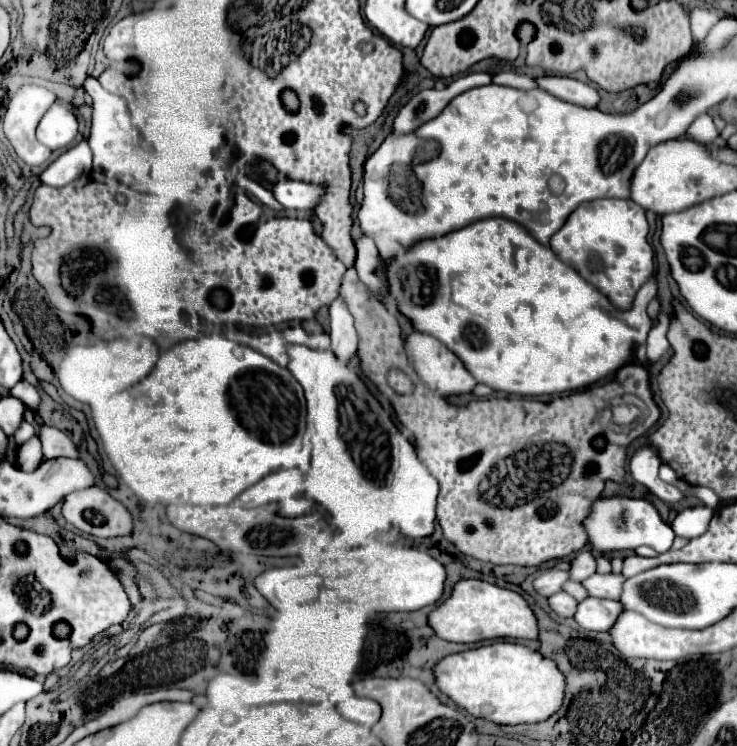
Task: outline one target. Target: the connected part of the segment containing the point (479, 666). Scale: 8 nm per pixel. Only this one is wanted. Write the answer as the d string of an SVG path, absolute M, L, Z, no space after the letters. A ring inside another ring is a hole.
M492 643L470 651L446 655L434 665L436 687L460 709L498 725L538 723L558 711L564 679L552 659L516 643Z

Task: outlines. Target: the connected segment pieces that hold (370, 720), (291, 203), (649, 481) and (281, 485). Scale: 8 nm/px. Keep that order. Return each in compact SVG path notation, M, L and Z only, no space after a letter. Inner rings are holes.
M350 697L348 707L346 703L340 703L336 709L344 719L360 723L364 727L372 727L380 715L378 703L374 703L372 699L364 699L364 697Z
M284 179L272 187L272 195L282 207L306 209L306 211L316 209L324 193L326 193L326 187L322 185L302 183L302 181L292 181L292 179Z
M648 445L634 449L634 453L630 455L630 461L628 461L630 475L638 483L642 483L652 495L656 495L658 499L662 499L666 503L680 501L682 499L682 493L674 485L668 485L668 483L664 483L658 477L660 465L662 465L662 461L658 459L658 455Z
M298 469L290 471L274 471L260 479L256 485L246 489L238 501L244 503L244 507L258 507L272 501L280 501L284 497L298 495L302 489L302 473Z

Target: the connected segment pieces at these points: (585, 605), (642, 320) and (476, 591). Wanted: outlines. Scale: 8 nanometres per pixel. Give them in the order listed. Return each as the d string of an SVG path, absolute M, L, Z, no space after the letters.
M586 597L578 603L574 621L586 631L608 631L614 625L614 619L618 619L620 611L622 605L618 601Z
M502 217L482 219L482 221L476 221L476 223L470 223L470 225L462 227L458 231L452 231L448 235L434 237L434 239L422 239L422 241L418 241L414 245L406 247L400 255L396 255L394 259L390 259L390 263L386 263L386 281L388 281L390 295L396 299L396 309L412 323L412 327L416 331L436 337L450 351L454 351L454 355L458 355L458 359L462 359L464 367L470 371L470 375L478 383L484 383L484 385L492 387L494 391L514 393L514 395L522 395L522 397L538 397L538 395L550 395L550 393L564 393L564 391L582 389L582 387L588 387L588 385L600 381L602 377L606 377L610 373L616 373L624 363L628 363L634 357L634 349L646 341L646 335L652 329L652 319L646 313L646 305L658 293L658 283L656 283L656 277L652 275L640 287L632 309L630 311L616 311L602 293L598 293L590 283L586 283L572 267L564 265L552 253L550 247L540 245L536 239L532 239L526 233L524 227L520 227L518 223L514 223L510 219L502 219Z
M478 579L458 581L452 589L452 595L428 615L428 625L440 639L452 643L476 643L484 639L504 639L504 637L512 639L538 637L536 617L530 611L524 597L510 589L502 589L498 585Z

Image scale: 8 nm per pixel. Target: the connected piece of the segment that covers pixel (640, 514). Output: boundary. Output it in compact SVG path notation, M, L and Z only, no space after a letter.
M612 495L612 497L598 497L594 499L590 507L590 515L582 521L588 543L592 545L594 553L610 553L610 551L626 551L626 549L638 549L642 545L648 545L656 549L658 553L666 553L674 541L674 531L660 519L658 509L646 501L636 497L624 497L624 495Z

